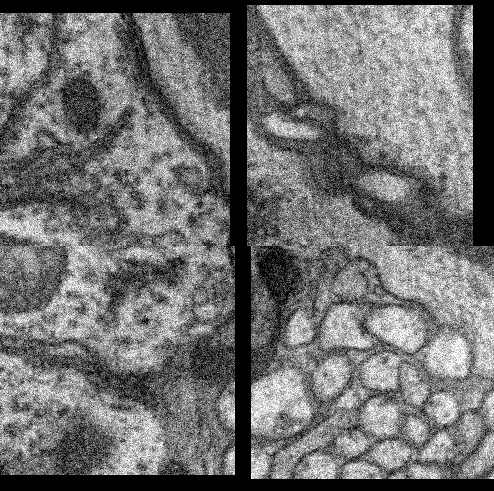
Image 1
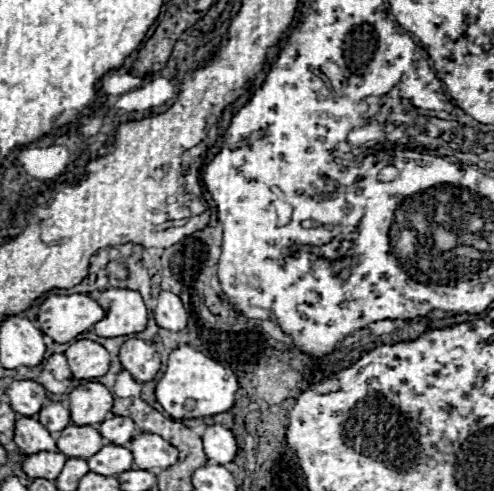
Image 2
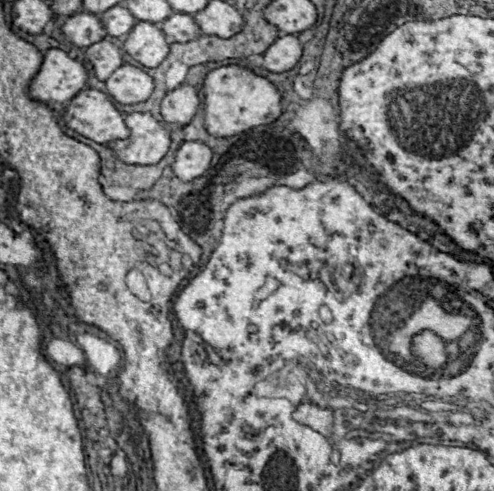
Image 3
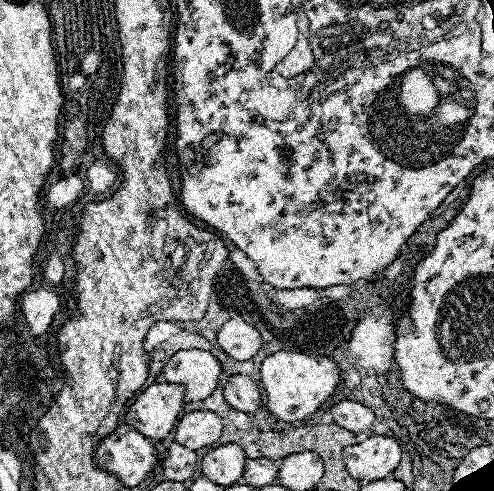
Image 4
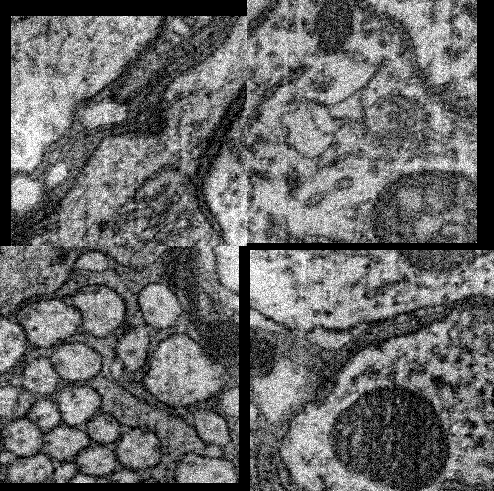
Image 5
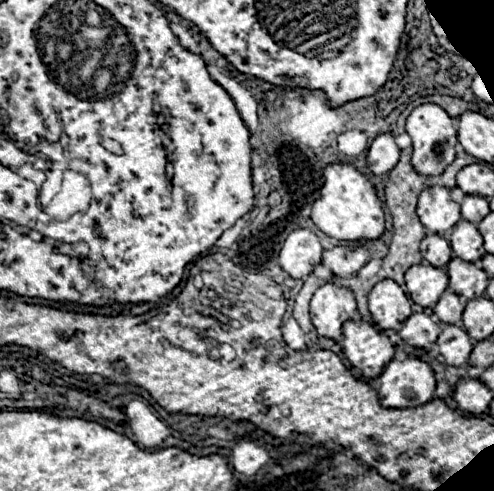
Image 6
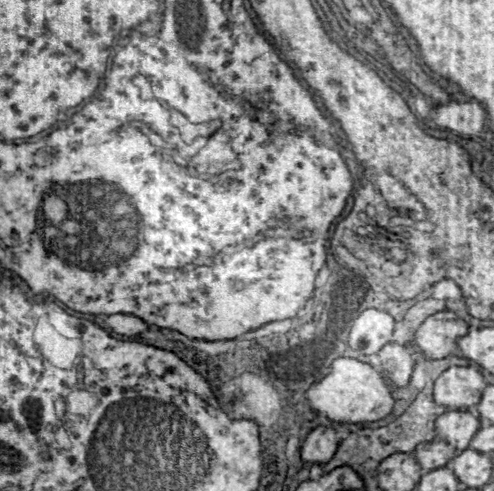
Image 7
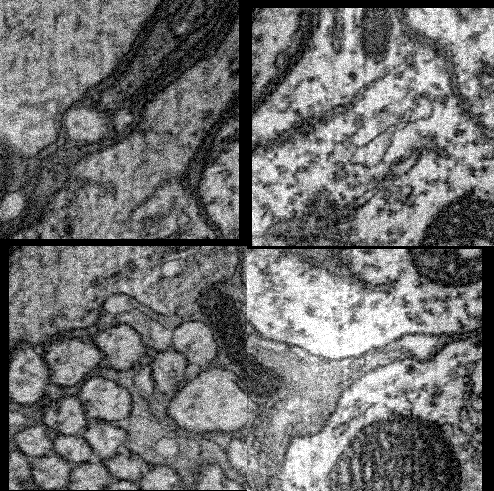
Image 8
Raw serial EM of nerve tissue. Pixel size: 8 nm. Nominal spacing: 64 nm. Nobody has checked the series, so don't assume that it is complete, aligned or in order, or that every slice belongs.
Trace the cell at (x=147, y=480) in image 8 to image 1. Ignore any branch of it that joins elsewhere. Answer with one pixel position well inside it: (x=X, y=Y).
(x=318, y=468)

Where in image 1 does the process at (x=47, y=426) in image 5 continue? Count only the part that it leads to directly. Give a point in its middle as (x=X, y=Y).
(x=414, y=432)

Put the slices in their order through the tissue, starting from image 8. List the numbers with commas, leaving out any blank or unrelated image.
8, 7, 6, 5, 4, 3, 2, 1

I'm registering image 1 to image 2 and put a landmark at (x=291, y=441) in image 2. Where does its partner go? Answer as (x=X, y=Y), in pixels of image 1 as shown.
(x=170, y=457)

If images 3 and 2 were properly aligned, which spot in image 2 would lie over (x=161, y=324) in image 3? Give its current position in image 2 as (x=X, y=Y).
(x=194, y=142)

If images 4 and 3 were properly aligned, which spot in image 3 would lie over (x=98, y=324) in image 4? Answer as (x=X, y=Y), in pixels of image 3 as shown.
(x=55, y=214)

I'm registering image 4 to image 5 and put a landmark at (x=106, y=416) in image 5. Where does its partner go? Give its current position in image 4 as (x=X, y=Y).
(x=248, y=460)

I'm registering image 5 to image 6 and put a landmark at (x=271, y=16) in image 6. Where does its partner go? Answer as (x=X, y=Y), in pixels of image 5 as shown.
(x=391, y=399)

